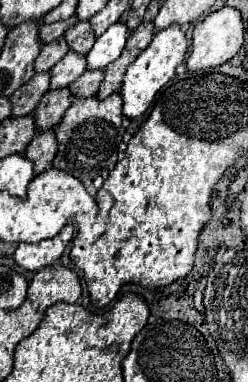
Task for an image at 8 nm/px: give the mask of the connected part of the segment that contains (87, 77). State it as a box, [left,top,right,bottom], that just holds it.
[69,71,103,99]

